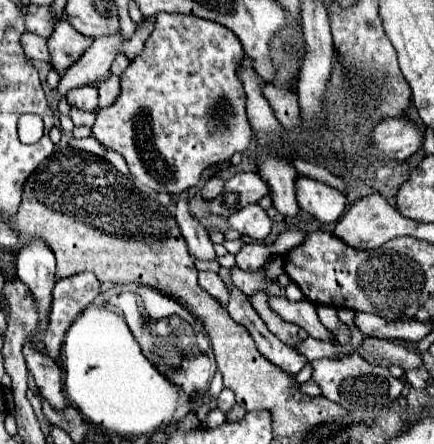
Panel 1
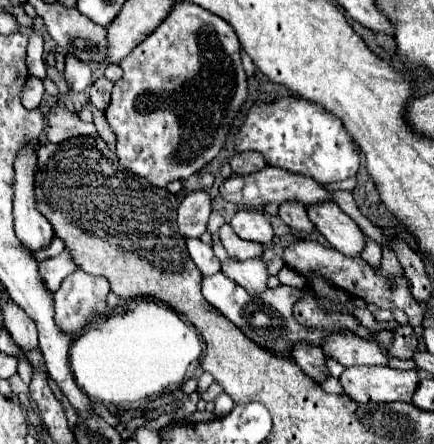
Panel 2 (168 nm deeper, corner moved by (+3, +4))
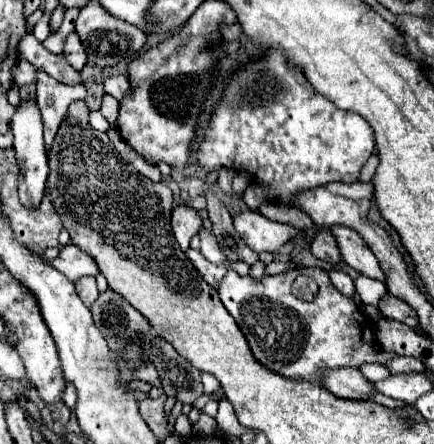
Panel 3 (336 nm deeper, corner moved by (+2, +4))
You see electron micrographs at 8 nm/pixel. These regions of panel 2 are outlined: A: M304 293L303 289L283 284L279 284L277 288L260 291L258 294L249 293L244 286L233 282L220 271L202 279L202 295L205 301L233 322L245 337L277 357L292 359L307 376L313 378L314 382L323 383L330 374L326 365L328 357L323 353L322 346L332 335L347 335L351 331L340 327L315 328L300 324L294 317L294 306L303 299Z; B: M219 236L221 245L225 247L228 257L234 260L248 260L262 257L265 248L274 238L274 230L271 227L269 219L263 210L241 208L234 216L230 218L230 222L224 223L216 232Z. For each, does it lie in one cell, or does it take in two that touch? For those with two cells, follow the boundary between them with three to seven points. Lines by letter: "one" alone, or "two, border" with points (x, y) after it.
A: two, border (321, 347), (301, 342), (291, 351), (292, 358)
B: two, border (228, 223), (232, 230), (242, 239), (256, 241), (266, 246)

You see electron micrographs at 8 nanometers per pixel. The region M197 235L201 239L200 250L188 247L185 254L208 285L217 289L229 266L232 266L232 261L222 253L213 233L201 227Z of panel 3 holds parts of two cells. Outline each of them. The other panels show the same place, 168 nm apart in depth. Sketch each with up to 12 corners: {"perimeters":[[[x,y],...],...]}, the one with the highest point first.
{"perimeters":[[[201,227],[200,252],[209,262],[229,268],[232,261],[222,253],[213,233]],[[200,250],[185,254],[208,285],[217,289],[228,268],[209,262]]]}

